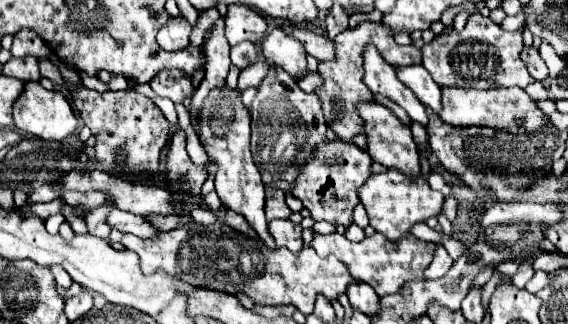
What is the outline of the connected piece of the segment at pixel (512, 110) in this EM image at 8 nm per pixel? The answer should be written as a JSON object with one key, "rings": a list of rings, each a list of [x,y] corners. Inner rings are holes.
{"rings":[[[513,86],[509,96],[503,96],[503,88],[489,90],[461,90],[461,88],[441,88],[443,90],[443,110],[439,118],[451,126],[487,126],[493,130],[505,130],[509,134],[535,132],[541,126],[551,124],[551,118],[537,106],[537,102],[521,88]]]}

